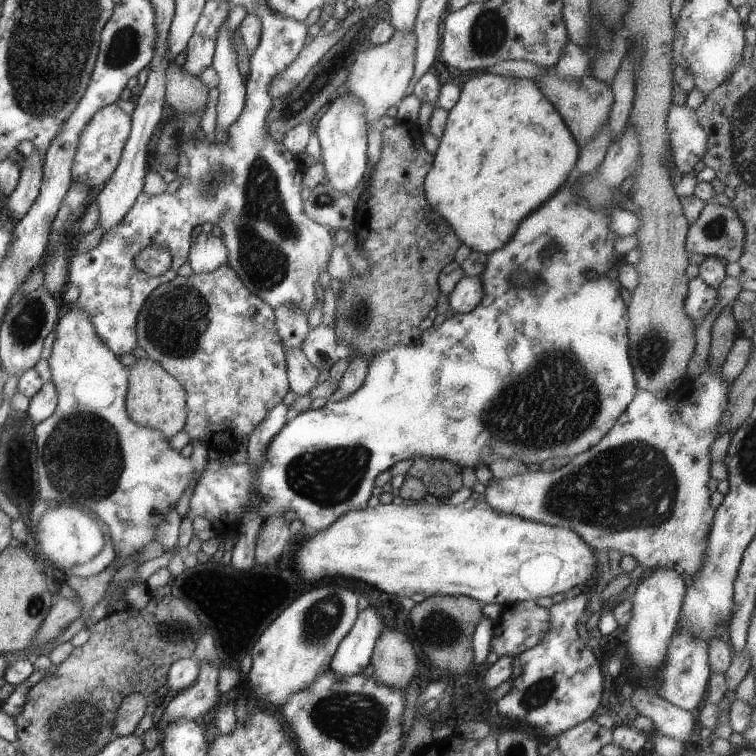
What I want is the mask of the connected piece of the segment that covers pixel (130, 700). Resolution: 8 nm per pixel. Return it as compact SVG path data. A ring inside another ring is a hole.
M139 693L125 696L119 704L119 708L115 710L112 736L130 735L135 730L135 726L139 724L139 720L146 714L145 708L148 703L149 698Z

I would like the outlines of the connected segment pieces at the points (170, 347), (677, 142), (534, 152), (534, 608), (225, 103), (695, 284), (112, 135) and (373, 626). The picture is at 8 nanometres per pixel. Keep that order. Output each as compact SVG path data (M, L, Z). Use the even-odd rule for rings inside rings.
M227 263L205 274L192 273L187 277L177 275L169 282L156 286L153 292L143 300L143 306L139 308L137 320L135 320L136 344L143 348L148 358L153 359L159 366L162 366L163 370L166 370L185 391L187 414L182 430L188 435L191 442L205 442L208 444L207 450L215 449L217 452L229 454L229 450L233 450L239 440L239 444L241 444L243 437L250 435L251 432L253 432L253 428L255 428L261 420L265 420L267 412L271 412L271 408L273 408L275 404L279 404L281 398L289 392L290 388L286 377L284 348L277 334L274 320L272 308L268 304L265 304L263 300L257 298L257 296L252 295L251 292L243 286L243 282L239 280L239 277L231 270L231 267ZM231 433L235 436L235 446L225 446L223 442L221 442L221 446L212 446L208 443L211 442L211 440L215 440L215 444L219 444L219 440L229 438Z
M672 103L665 125L675 168L683 174L691 171L707 148L707 134L699 126L696 112L685 103Z
M479 72L477 77L469 78L463 84L459 98L448 110L443 130L435 153L432 155L431 168L427 170L427 174L423 178L423 196L425 196L427 206L431 208L432 212L443 216L444 222L452 229L460 243L468 246L471 251L485 254L493 252L495 248L501 248L511 238L511 234L515 232L519 220L523 220L523 216L527 216L527 212L533 212L539 204L543 204L543 200L547 200L547 196L551 196L553 192L557 192L563 186L565 178L567 176L570 178L570 175L574 174L577 154L580 151L578 146L575 146L575 142L573 142L573 138L571 138L569 129L566 127L561 115L555 110L555 106L545 98L542 90L539 90L539 86L535 84L533 79L495 76L494 74Z
M521 601L503 606L495 624L494 632L489 641L489 651L497 656L517 656L520 652L539 644L547 634L549 610L537 606L534 601Z
M228 14L217 28L211 68L217 72L219 95L215 106L216 133L227 130L237 120L244 105L244 81L238 72L232 37L227 28Z
M697 276L688 280L687 294L683 298L683 312L693 320L695 326L699 323L714 305L717 299L717 290L704 284Z
M115 103L97 109L79 136L78 147L70 168L70 182L85 184L89 190L100 187L115 170L129 131L130 116L119 109Z
M367 606L357 613L349 632L339 642L329 670L335 676L355 676L370 663L375 640L383 632L383 618L377 608Z

